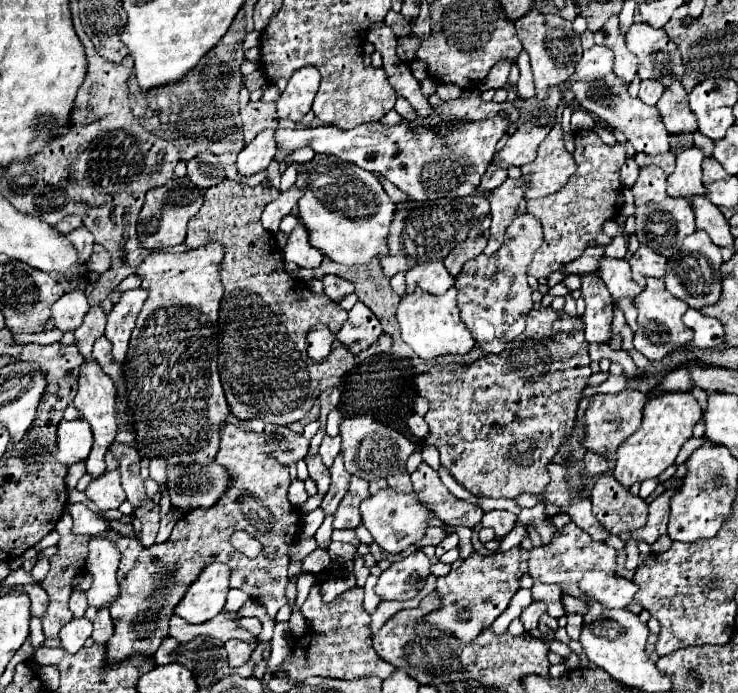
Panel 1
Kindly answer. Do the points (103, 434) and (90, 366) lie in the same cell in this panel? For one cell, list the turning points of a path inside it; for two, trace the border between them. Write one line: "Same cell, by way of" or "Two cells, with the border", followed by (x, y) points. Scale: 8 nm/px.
Same cell, by way of (95, 421), (99, 396)

